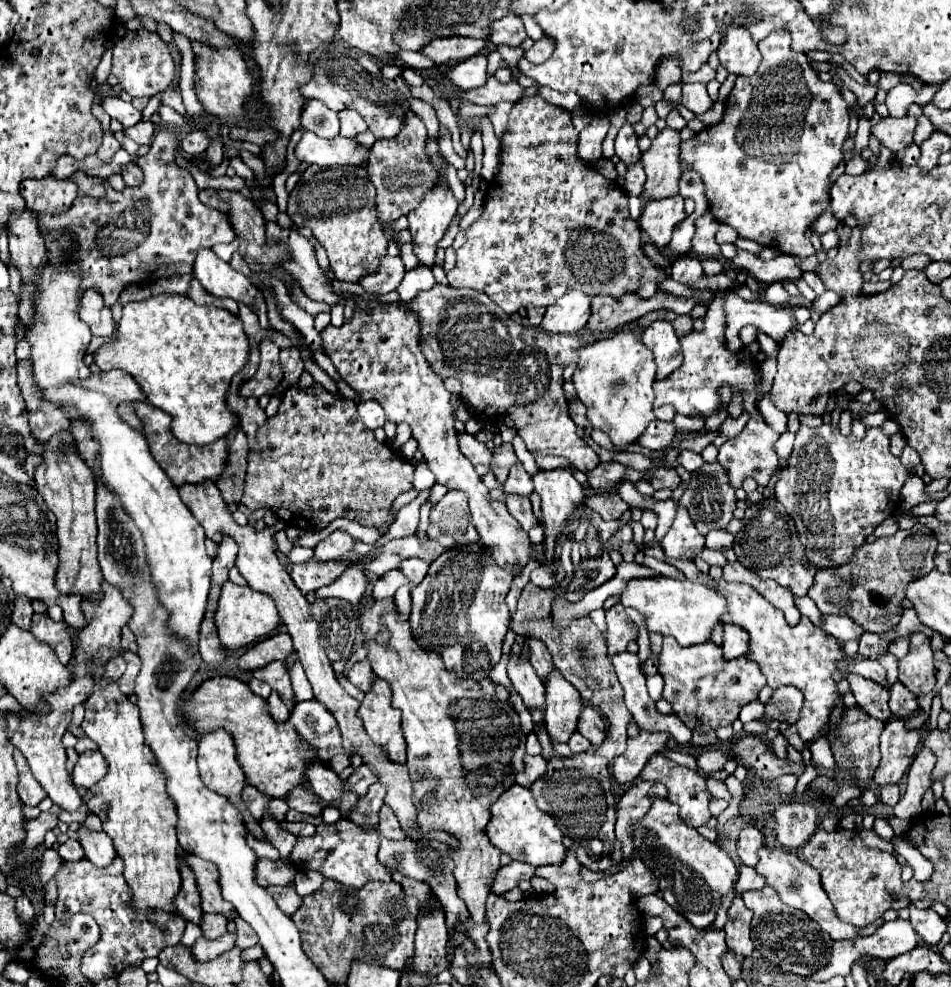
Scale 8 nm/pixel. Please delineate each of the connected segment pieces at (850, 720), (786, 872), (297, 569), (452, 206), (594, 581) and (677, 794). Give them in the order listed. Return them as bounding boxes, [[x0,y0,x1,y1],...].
[[832,709,884,789],[756,847,858,941],[290,549,356,595],[406,137,458,267],[530,469,618,601],[638,753,710,827]]

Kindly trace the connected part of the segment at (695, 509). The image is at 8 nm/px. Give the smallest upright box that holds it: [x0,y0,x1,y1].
[680,463,736,535]

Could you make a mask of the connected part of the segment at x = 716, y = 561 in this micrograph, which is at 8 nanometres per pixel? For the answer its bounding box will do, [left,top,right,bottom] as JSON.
[700,551,726,567]

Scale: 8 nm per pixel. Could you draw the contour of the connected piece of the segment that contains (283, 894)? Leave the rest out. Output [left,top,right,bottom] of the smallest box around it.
[268,887,302,915]

